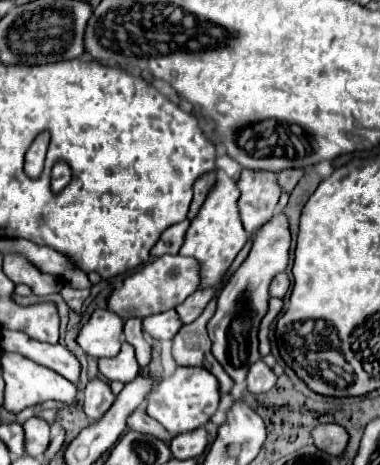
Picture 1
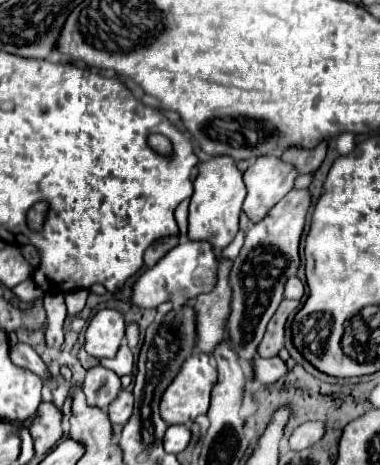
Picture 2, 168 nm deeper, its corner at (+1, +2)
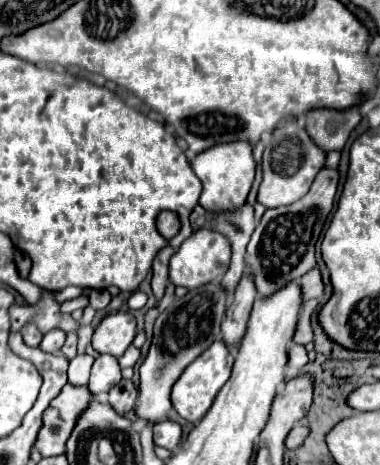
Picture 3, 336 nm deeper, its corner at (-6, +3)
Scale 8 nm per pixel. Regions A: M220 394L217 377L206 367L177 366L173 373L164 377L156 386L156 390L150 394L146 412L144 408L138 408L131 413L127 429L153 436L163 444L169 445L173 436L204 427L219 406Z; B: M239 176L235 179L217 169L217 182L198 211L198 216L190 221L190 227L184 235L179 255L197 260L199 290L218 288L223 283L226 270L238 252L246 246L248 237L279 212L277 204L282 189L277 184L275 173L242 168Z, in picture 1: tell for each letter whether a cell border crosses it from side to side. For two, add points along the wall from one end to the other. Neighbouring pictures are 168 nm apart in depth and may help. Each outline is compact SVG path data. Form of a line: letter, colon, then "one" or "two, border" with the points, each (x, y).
A: two, border (146, 412), (147, 415), (155, 419), (173, 435)
B: two, border (236, 179), (235, 185), (238, 190), (236, 207), (241, 225), (249, 235)

